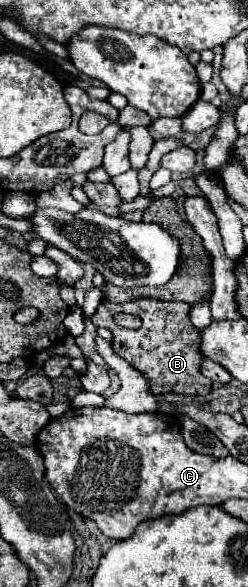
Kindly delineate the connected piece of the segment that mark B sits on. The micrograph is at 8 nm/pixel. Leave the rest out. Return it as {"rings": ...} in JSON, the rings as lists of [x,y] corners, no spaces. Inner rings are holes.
{"rings":[[[134,298],[124,304],[102,302],[90,320],[94,322],[94,326],[104,326],[114,334],[114,340],[112,340],[114,352],[148,380],[152,394],[176,392],[176,394],[206,396],[212,390],[212,380],[204,378],[198,372],[198,364],[202,362],[202,354],[198,352],[200,332],[190,324],[188,310],[190,310],[190,306],[184,302]],[[118,312],[140,316],[142,326],[138,330],[126,330],[126,328],[116,326],[112,316]]]}

